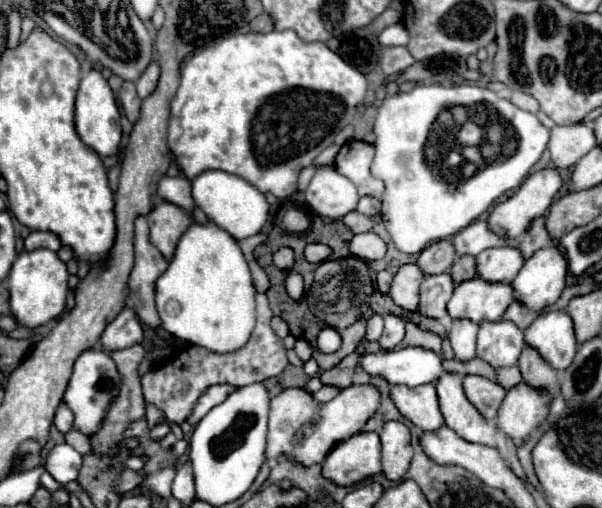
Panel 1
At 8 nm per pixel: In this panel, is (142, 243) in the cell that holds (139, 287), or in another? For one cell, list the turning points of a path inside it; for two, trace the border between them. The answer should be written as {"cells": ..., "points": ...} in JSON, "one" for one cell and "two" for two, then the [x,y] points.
{"cells":"one","points":[[143,265]]}

